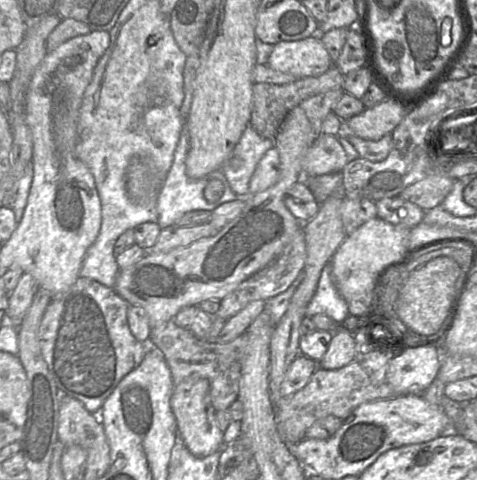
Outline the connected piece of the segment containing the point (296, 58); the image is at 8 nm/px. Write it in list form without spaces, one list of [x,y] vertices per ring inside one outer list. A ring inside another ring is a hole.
[[[318,32],[301,40],[275,44],[267,65],[274,70],[291,74],[296,79],[302,79],[325,73],[333,62]]]

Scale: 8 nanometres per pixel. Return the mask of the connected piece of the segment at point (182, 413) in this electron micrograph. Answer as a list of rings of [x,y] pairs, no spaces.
[[[207,379],[188,380],[174,385],[171,407],[174,413],[178,434],[188,450],[195,456],[206,457],[219,452],[225,446],[223,432],[216,420],[216,410],[210,402],[210,383]]]

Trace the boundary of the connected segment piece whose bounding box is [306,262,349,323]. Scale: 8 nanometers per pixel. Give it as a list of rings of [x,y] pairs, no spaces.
[[[330,262],[322,269],[315,294],[306,309],[306,316],[317,314],[325,314],[338,323],[349,315],[347,303],[335,286]]]

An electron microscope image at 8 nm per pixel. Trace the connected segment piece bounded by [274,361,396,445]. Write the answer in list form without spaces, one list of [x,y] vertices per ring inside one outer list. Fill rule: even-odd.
[[[357,361],[334,370],[319,367],[303,389],[291,397],[280,398],[275,401],[276,428],[280,437],[288,445],[295,445],[305,439],[306,431],[321,418],[331,415],[344,421],[363,403],[395,396],[396,393],[388,383],[374,385]]]

